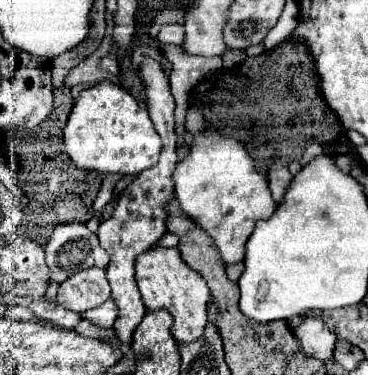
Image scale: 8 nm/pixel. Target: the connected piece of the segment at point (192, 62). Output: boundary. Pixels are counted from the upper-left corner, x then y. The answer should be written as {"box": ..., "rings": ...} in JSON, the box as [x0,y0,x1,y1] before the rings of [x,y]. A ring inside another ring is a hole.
{"box":[162,44,222,144],"rings":[[[164,44],[162,56],[172,62],[174,70],[170,74],[170,88],[175,100],[175,132],[178,132],[178,140],[185,144],[185,117],[188,109],[188,94],[190,90],[208,74],[222,70],[222,58],[212,56],[188,56],[182,52],[176,44]]]}

